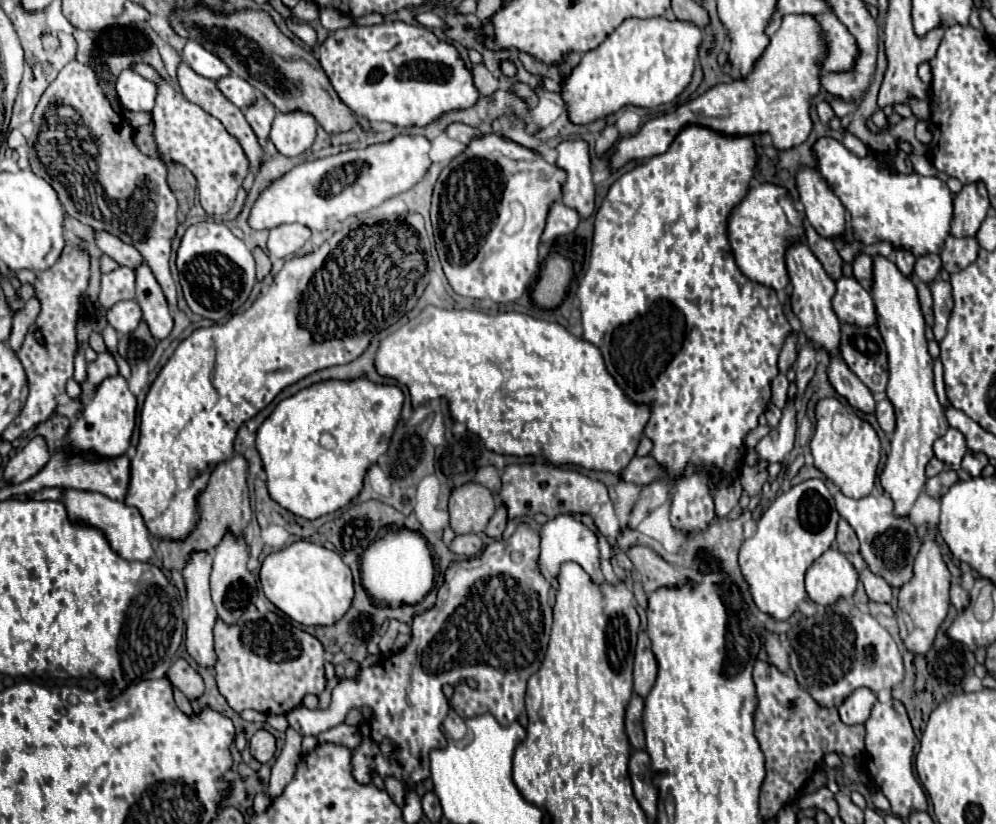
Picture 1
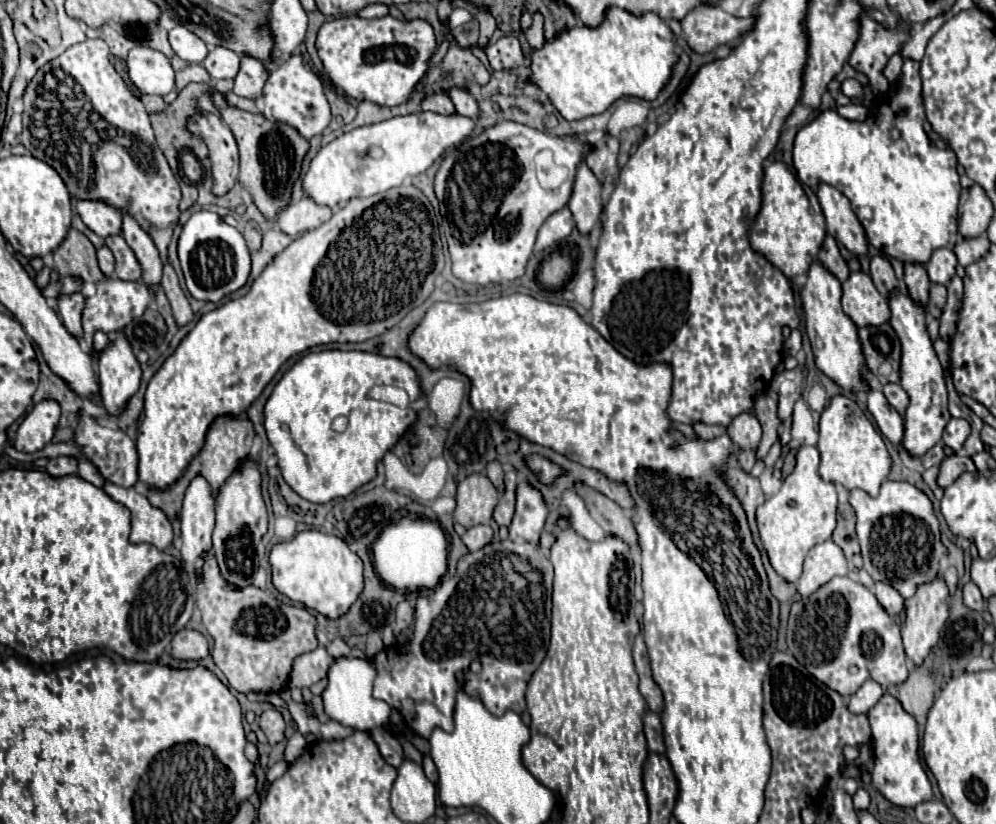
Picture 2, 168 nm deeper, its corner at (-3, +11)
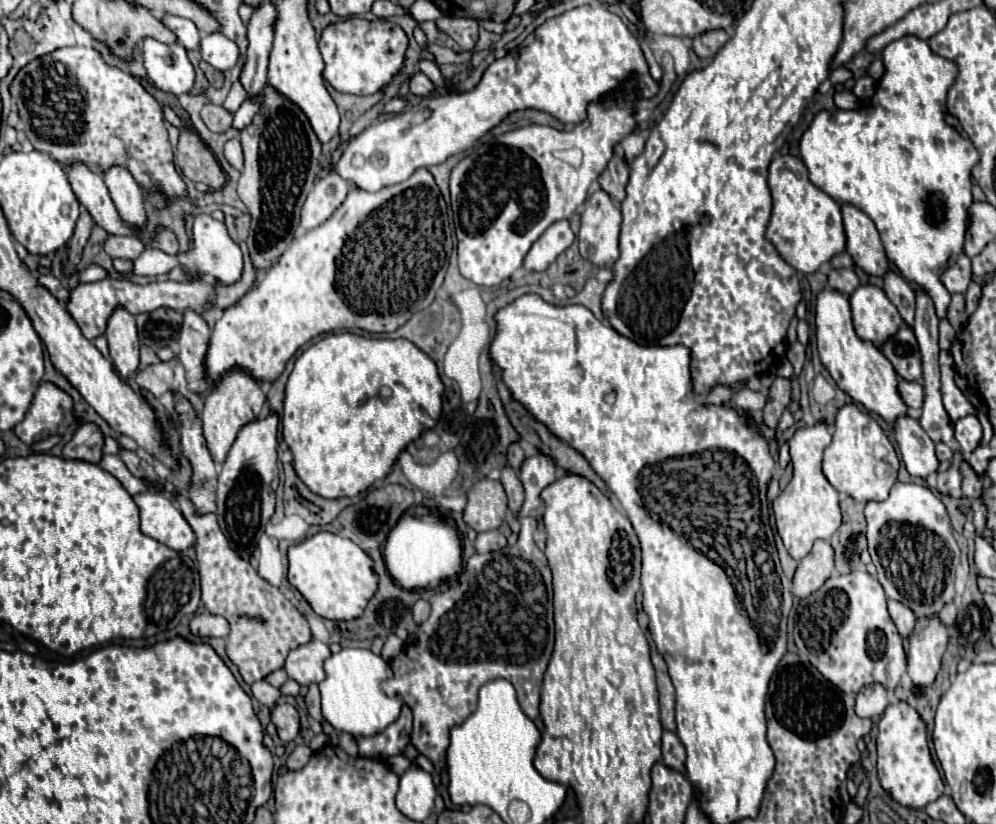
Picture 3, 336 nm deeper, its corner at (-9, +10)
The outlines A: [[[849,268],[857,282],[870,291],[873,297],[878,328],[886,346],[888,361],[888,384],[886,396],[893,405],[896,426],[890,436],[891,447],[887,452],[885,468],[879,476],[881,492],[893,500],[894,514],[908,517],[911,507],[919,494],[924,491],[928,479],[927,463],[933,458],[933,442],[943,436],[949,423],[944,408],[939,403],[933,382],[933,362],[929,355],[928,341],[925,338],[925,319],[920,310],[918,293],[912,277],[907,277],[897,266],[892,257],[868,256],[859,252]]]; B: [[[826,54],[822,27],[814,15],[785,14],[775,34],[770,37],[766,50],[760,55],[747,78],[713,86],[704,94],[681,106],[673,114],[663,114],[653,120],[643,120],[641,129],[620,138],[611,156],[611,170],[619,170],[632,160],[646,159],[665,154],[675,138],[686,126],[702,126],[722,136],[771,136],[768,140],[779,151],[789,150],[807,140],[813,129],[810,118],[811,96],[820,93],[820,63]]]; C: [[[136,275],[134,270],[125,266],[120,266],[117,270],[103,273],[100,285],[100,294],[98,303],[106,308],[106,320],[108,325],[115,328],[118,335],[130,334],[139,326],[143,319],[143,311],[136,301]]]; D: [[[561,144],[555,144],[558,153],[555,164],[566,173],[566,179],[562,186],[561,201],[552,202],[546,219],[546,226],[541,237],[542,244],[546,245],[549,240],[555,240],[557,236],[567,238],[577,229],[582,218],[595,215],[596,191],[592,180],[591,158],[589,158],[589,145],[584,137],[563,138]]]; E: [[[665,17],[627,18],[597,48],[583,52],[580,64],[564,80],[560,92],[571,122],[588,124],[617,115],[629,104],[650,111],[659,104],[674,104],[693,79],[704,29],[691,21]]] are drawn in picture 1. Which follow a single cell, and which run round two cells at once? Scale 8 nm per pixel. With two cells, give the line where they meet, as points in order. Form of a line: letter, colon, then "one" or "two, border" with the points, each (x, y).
A: two, border (872, 258), (872, 275), (870, 291)
B: one
C: two, border (135, 299), (122, 299), (106, 309)
D: two, border (561, 201), (574, 209), (582, 217)
E: one

